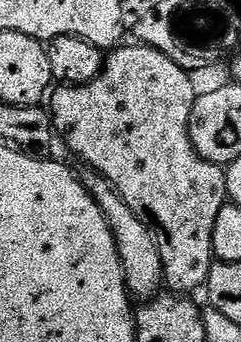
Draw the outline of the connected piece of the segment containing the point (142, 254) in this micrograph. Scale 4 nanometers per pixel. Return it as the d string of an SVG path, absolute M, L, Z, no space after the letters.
M87 172L82 175L83 187L93 196L93 200L101 208L101 212L107 218L107 223L111 225L115 239L117 240L117 250L123 261L123 271L127 281L127 289L139 300L150 300L164 289L165 279L163 277L163 261L161 260L161 248L155 239L155 233L135 215L133 208L121 200L121 196L99 174Z

